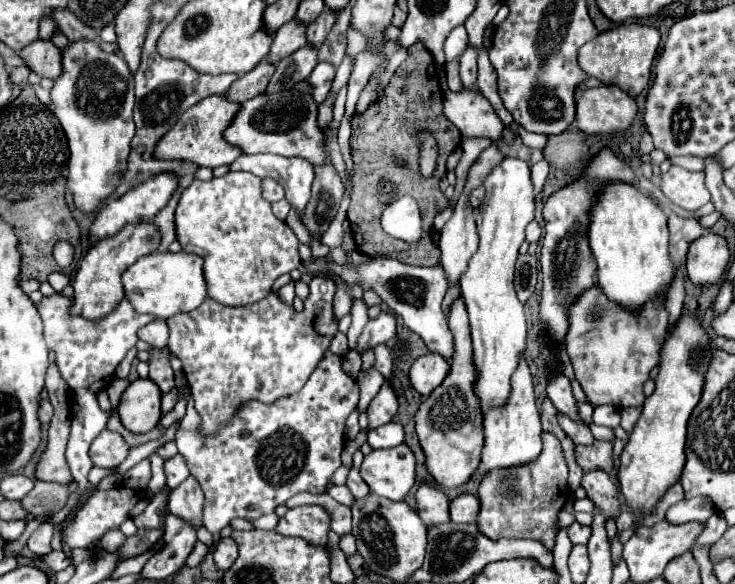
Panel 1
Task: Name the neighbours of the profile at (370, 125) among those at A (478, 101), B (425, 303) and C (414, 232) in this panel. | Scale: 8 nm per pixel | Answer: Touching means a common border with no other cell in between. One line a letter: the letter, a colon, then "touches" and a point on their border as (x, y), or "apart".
A: touches (448, 119)
B: touches (402, 261)
C: touches (420, 216)

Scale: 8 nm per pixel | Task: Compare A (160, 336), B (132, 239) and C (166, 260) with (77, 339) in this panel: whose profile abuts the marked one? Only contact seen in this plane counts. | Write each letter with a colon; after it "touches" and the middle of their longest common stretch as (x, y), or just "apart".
A: touches (142, 327)
B: touches (92, 319)
C: touches (138, 311)

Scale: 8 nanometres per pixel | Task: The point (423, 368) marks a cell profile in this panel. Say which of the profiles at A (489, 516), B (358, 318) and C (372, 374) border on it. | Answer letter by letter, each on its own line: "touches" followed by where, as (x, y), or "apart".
A: apart
B: apart
C: apart

